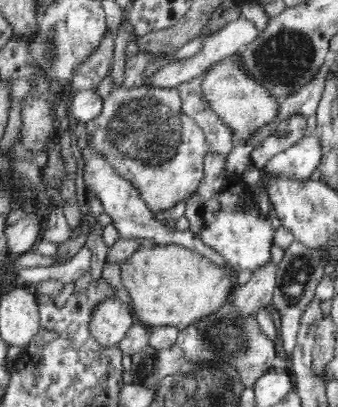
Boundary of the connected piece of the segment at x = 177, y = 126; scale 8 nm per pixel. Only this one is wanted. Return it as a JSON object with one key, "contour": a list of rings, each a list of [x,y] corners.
{"contour":[[[112,64],[107,75],[96,87],[96,92],[103,101],[102,111],[96,119],[85,122],[90,137],[90,148],[103,155],[115,172],[125,177],[136,188],[152,214],[164,213],[197,191],[204,177],[205,155],[211,151],[210,143],[206,141],[203,129],[198,127],[195,119],[182,111],[177,88],[143,84],[132,88],[126,88],[124,85],[113,86],[109,76],[111,69]]]}

